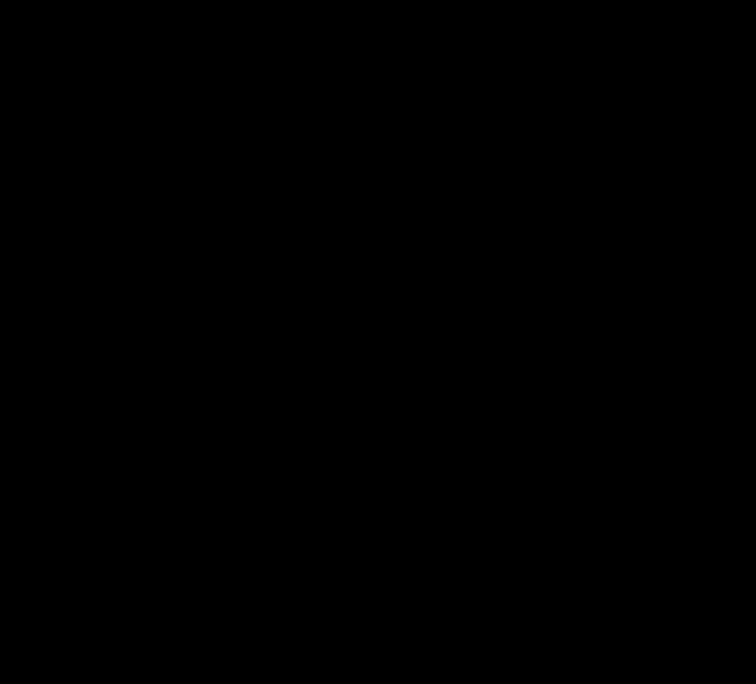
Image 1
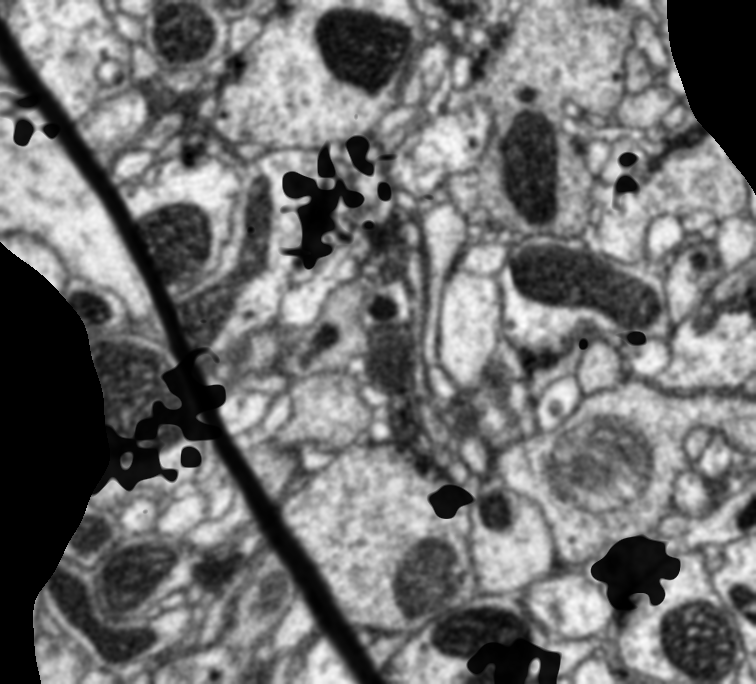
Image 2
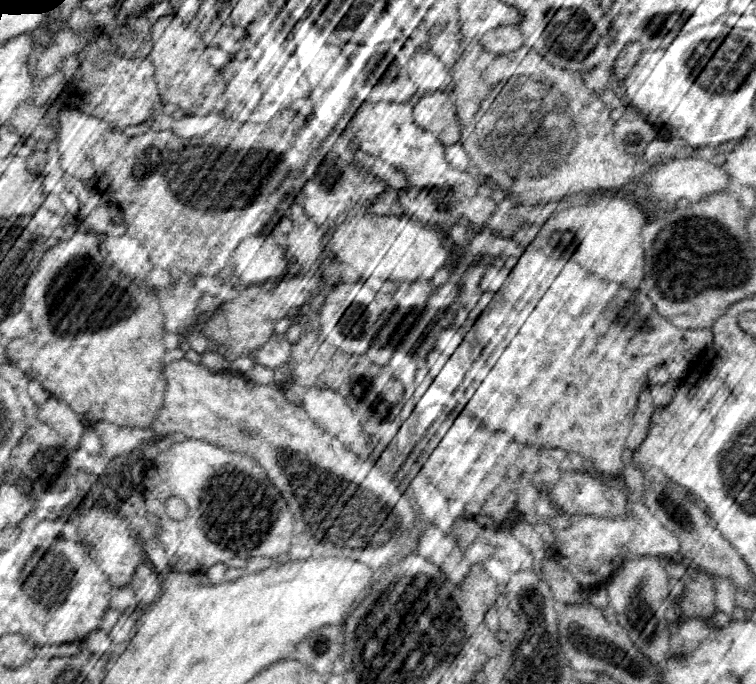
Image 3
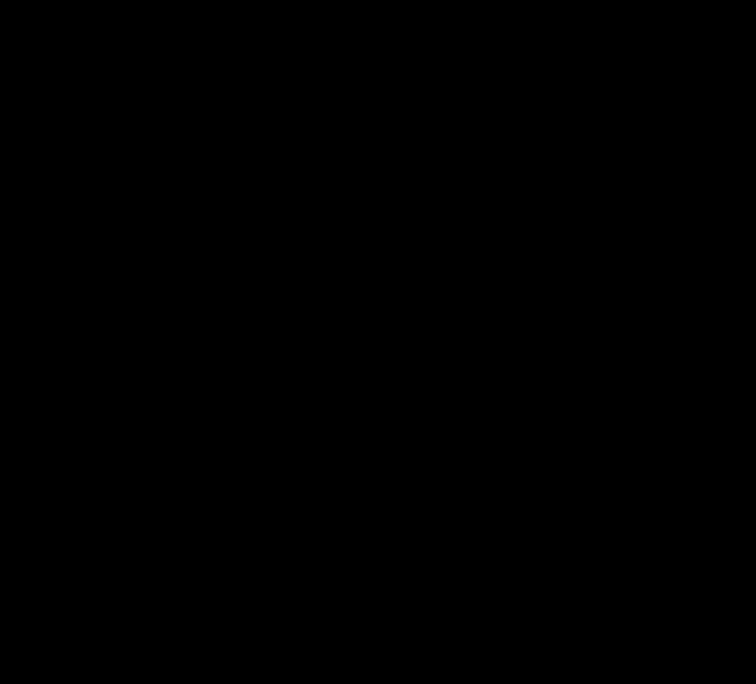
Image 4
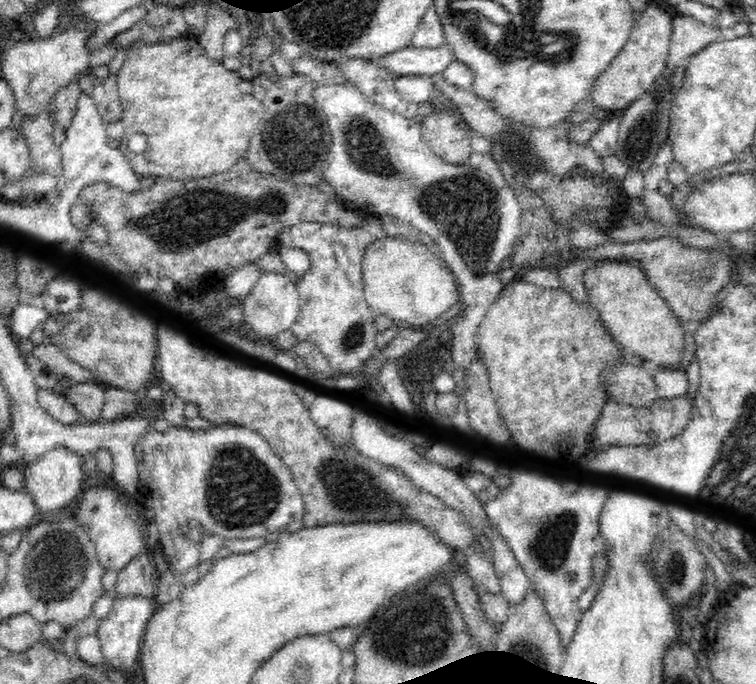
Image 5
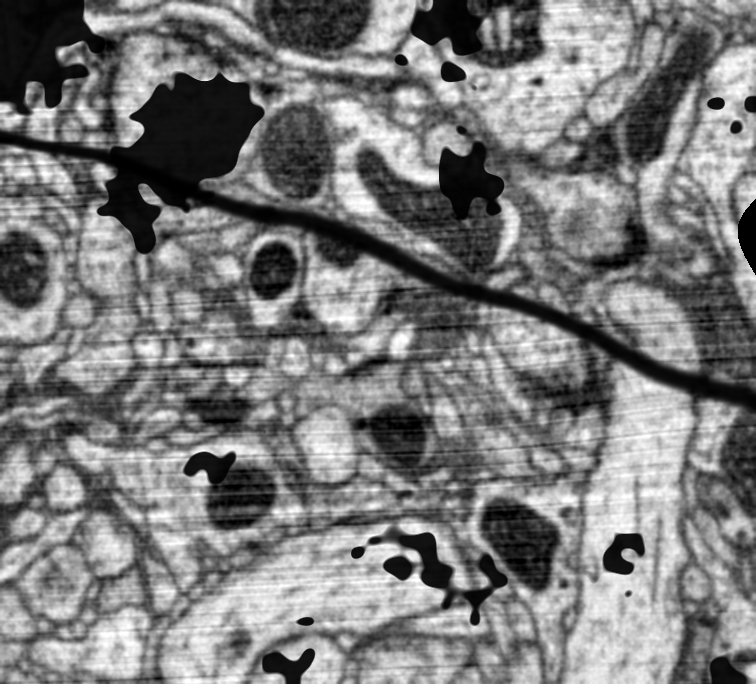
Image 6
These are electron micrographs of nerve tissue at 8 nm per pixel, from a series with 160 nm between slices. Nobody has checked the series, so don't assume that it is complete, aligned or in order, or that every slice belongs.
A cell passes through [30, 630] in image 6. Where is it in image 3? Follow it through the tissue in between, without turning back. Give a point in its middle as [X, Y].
[12, 651]

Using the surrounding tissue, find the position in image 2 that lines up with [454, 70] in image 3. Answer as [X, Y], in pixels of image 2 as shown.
[647, 385]

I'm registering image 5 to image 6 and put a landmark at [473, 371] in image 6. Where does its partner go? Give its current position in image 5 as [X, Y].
[456, 415]

